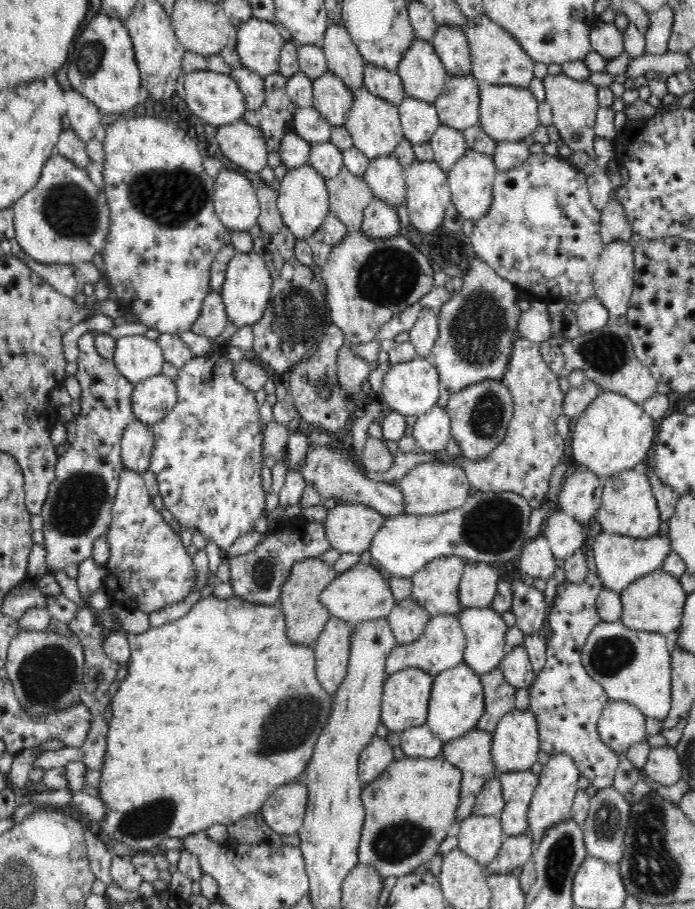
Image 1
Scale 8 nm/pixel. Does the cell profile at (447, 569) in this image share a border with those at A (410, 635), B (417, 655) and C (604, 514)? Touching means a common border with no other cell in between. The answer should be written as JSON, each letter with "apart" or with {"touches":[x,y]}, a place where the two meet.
{"A":{"touches":[420,605]},"B":{"touches":[443,614]},"C":"apart"}

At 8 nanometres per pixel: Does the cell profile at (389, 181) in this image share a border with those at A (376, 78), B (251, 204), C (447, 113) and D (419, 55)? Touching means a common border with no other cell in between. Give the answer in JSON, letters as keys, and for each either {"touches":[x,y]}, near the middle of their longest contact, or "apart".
{"A":"apart","B":"apart","C":"apart","D":"apart"}

